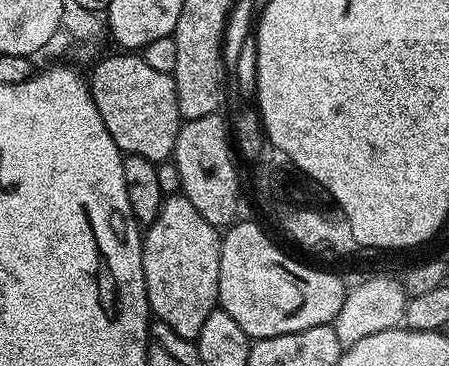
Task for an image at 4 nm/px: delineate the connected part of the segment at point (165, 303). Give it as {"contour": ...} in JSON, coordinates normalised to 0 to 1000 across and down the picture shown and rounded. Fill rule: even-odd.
{"contour":[[[379,530],[363,544],[347,607],[321,634],[316,724],[341,872],[354,885],[372,885],[401,913],[401,923],[425,934],[439,932],[445,891],[454,891],[463,858],[488,839],[488,675],[488,626],[445,596],[445,574],[403,530]]]}

